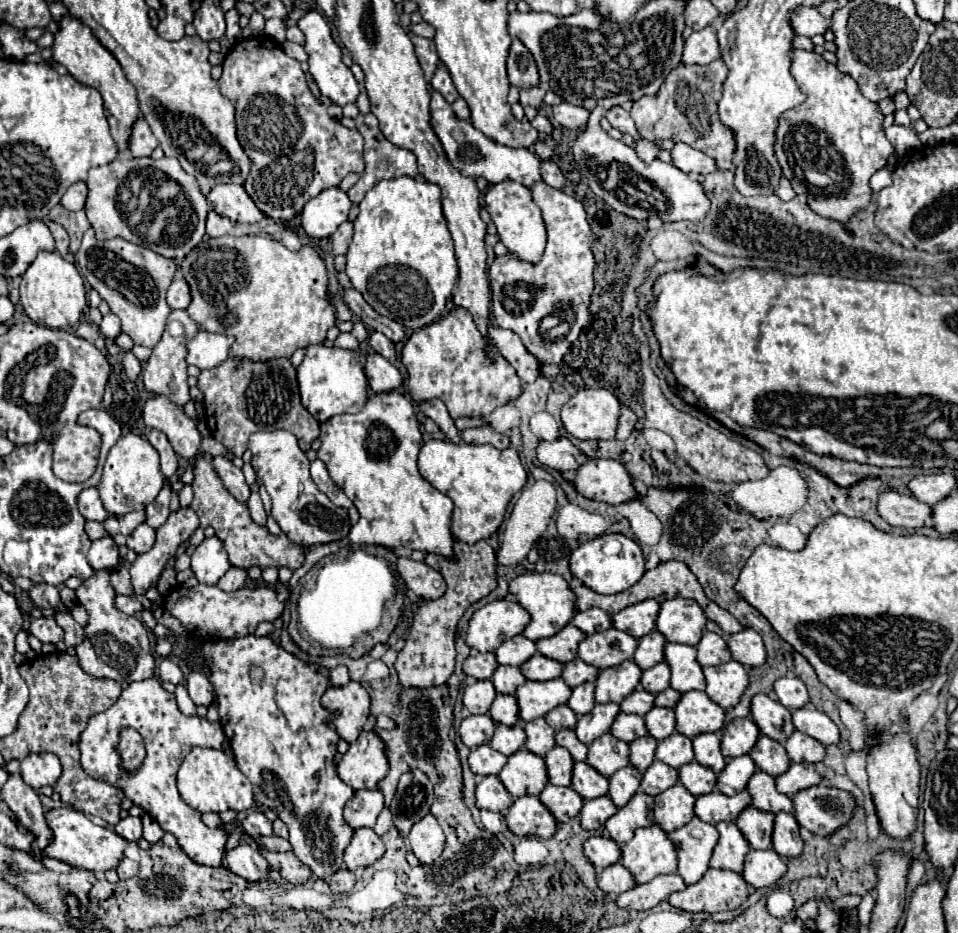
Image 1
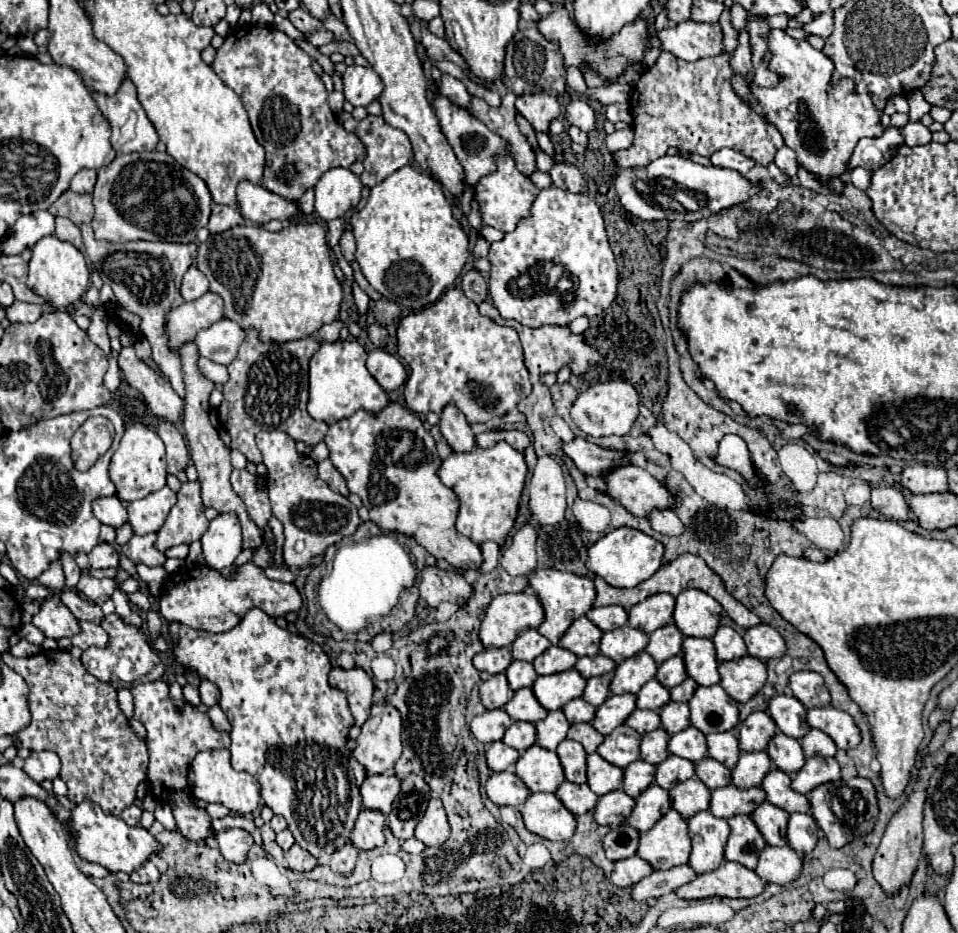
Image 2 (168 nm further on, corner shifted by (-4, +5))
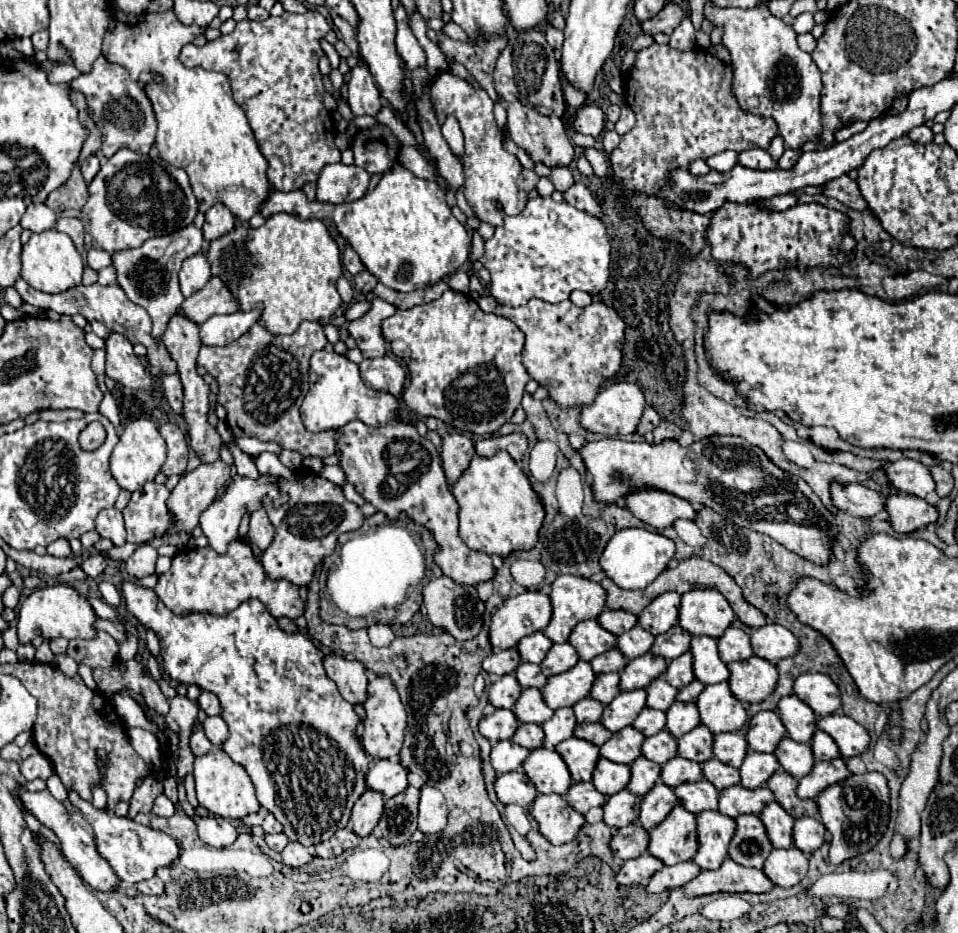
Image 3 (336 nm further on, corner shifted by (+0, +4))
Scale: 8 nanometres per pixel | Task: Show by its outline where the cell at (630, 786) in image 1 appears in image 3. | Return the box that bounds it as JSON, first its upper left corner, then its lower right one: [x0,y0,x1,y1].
[626,756,660,796]

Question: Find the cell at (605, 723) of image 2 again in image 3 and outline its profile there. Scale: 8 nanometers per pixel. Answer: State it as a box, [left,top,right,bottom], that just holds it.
[600,690,646,732]

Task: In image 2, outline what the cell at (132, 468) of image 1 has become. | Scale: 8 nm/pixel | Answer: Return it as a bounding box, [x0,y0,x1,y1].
[110,423,166,503]

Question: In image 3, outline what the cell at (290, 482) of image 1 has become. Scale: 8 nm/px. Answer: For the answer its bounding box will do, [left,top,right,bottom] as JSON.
[262,470,364,586]

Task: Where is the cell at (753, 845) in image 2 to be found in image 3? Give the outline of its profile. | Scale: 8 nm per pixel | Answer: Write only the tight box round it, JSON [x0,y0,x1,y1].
[728,814,772,868]

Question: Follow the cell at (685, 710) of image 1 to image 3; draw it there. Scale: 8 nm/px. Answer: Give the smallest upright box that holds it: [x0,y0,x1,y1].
[696,682,746,734]

